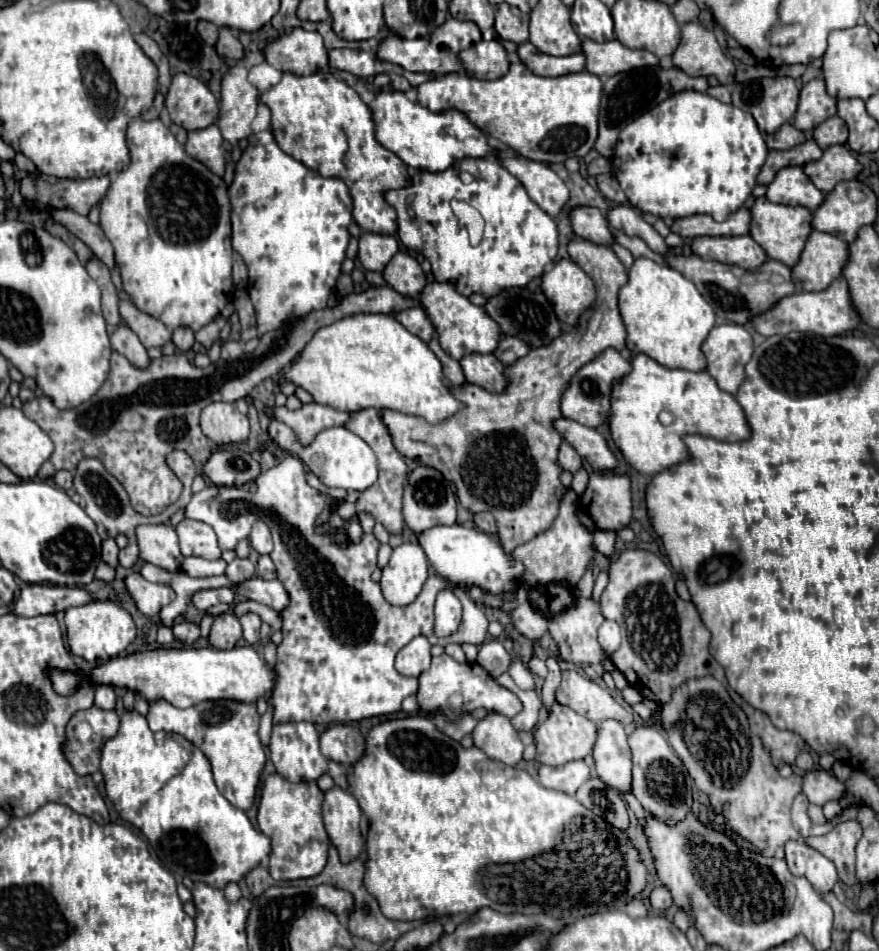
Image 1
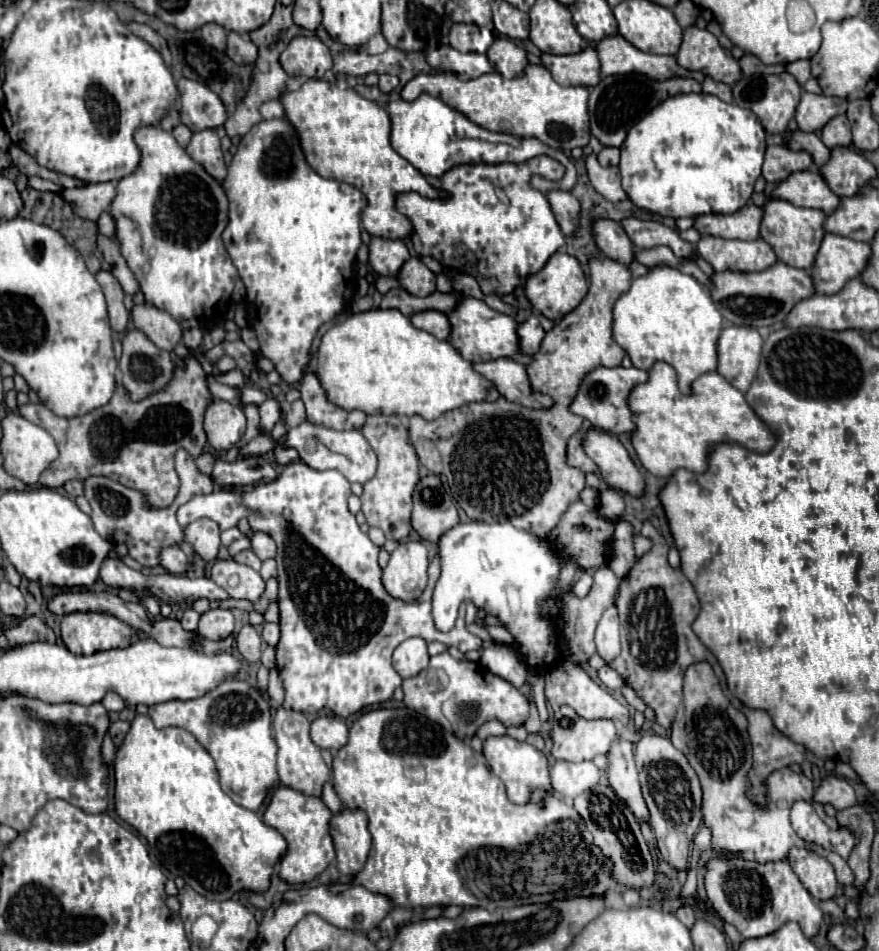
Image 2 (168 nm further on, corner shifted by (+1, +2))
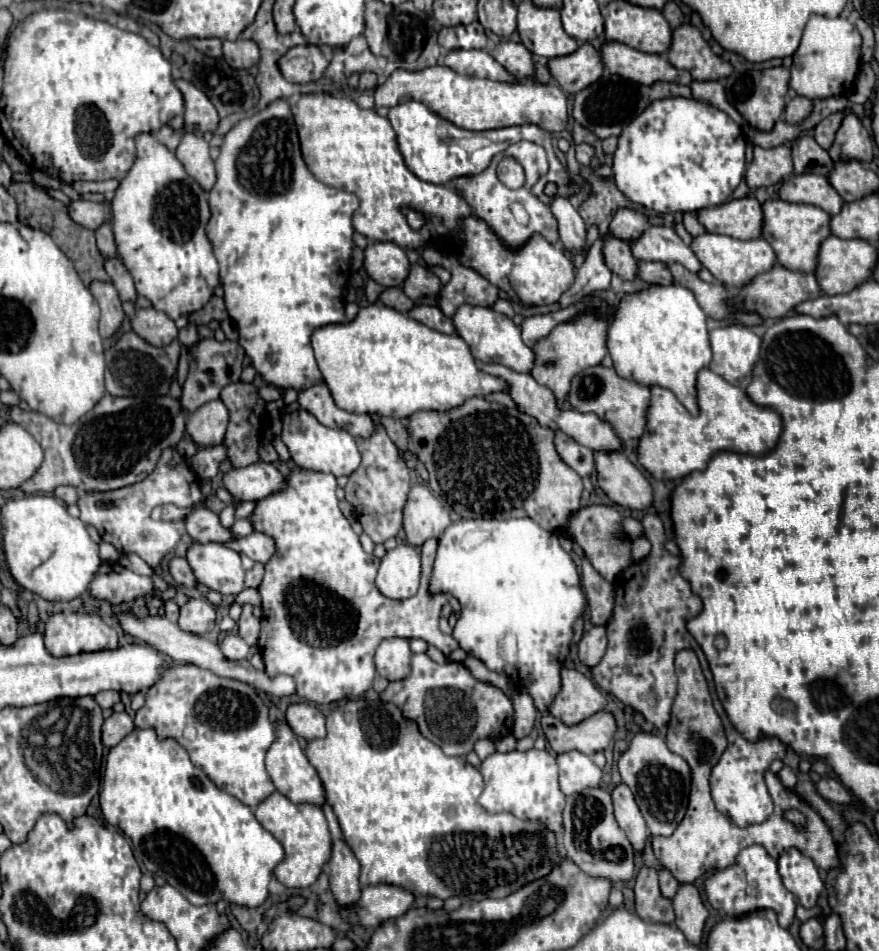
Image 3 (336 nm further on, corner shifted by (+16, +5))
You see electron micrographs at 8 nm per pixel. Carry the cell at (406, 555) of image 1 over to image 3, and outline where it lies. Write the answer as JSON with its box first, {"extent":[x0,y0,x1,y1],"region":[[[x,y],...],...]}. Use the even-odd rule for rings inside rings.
{"extent":[378,544,420,600],"region":[[[400,544],[394,550],[386,552],[380,560],[378,590],[394,600],[410,598],[418,592],[420,586],[420,554],[408,544]]]}

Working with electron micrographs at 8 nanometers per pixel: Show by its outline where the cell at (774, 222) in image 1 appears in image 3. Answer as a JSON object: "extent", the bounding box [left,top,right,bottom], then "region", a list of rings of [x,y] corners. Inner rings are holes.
{"extent":[762,200,830,272],"region":[[[768,200],[764,204],[762,238],[774,248],[778,262],[796,272],[814,272],[822,240],[830,236],[830,214],[812,204],[790,204],[784,200]]]}

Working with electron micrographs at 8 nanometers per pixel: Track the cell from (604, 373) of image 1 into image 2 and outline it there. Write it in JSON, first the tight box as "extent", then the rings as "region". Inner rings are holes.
{"extent":[569,367,647,433],"region":[[[597,367],[591,373],[585,375],[585,379],[579,385],[579,391],[569,405],[569,411],[587,419],[593,427],[599,427],[607,433],[631,433],[635,429],[631,421],[631,411],[627,405],[629,391],[637,385],[647,381],[647,371],[641,371],[637,367]]]}

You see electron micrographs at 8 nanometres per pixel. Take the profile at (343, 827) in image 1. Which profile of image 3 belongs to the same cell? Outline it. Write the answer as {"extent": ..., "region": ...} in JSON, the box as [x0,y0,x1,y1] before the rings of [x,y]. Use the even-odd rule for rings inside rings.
{"extent":[330,840,360,908],"region":[[[338,840],[332,844],[330,866],[330,890],[340,908],[348,908],[360,898],[360,862],[352,854],[346,842]]]}

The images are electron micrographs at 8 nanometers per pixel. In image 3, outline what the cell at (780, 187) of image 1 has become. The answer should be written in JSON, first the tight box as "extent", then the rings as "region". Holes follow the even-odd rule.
{"extent":[780,174,844,216],"region":[[[804,174],[804,176],[790,178],[788,182],[782,184],[780,198],[784,198],[784,202],[814,204],[818,208],[824,208],[832,216],[838,214],[844,206],[844,200],[830,186],[828,178],[816,176],[816,174]]]}

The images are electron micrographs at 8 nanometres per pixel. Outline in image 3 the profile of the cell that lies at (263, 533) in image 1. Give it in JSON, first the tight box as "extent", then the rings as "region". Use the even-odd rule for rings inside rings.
{"extent":[223,532,276,564],"region":[[[252,532],[246,538],[240,538],[240,540],[223,544],[237,552],[246,554],[248,558],[252,558],[254,562],[260,562],[260,564],[266,564],[276,554],[274,538],[268,536],[268,534],[262,534],[262,532]]]}

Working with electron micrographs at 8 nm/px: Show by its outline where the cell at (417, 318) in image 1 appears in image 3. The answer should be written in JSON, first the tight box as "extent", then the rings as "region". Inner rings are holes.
{"extent":[408,304,456,334],"region":[[[422,304],[422,306],[412,308],[412,312],[408,312],[408,316],[412,316],[414,320],[426,324],[432,330],[438,330],[438,332],[444,332],[444,334],[456,334],[452,318],[444,316],[438,306],[424,306]]]}

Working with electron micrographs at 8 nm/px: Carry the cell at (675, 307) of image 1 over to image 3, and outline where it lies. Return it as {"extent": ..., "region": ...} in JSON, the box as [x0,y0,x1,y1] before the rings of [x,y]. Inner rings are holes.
{"extent":[606,286,712,416],"region":[[[650,286],[644,292],[630,294],[622,300],[606,340],[618,376],[640,386],[660,386],[672,390],[678,400],[696,416],[696,374],[712,360],[706,314],[694,294],[680,286]]]}

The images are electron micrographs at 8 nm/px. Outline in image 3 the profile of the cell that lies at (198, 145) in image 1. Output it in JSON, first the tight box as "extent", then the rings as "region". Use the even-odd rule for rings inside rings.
{"extent":[176,134,216,192],"region":[[[184,134],[176,150],[176,158],[182,162],[186,172],[208,192],[216,182],[214,162],[210,158],[208,142],[198,134]]]}

